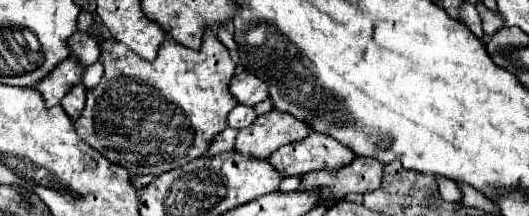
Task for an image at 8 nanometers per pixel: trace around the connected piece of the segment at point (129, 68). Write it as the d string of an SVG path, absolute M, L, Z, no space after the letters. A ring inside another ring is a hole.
M97 22L91 24L87 34L95 34L99 40L99 62L103 64L105 72L101 82L87 90L85 108L79 120L75 120L75 130L87 146L95 148L107 160L127 168L131 174L159 176L173 168L185 166L189 160L201 158L207 152L213 136L227 128L227 114L237 106L235 98L229 94L229 80L235 74L235 62L211 28L203 30L203 44L199 50L187 48L173 38L167 38L159 46L157 58L151 62L131 52L125 44L105 38Z

